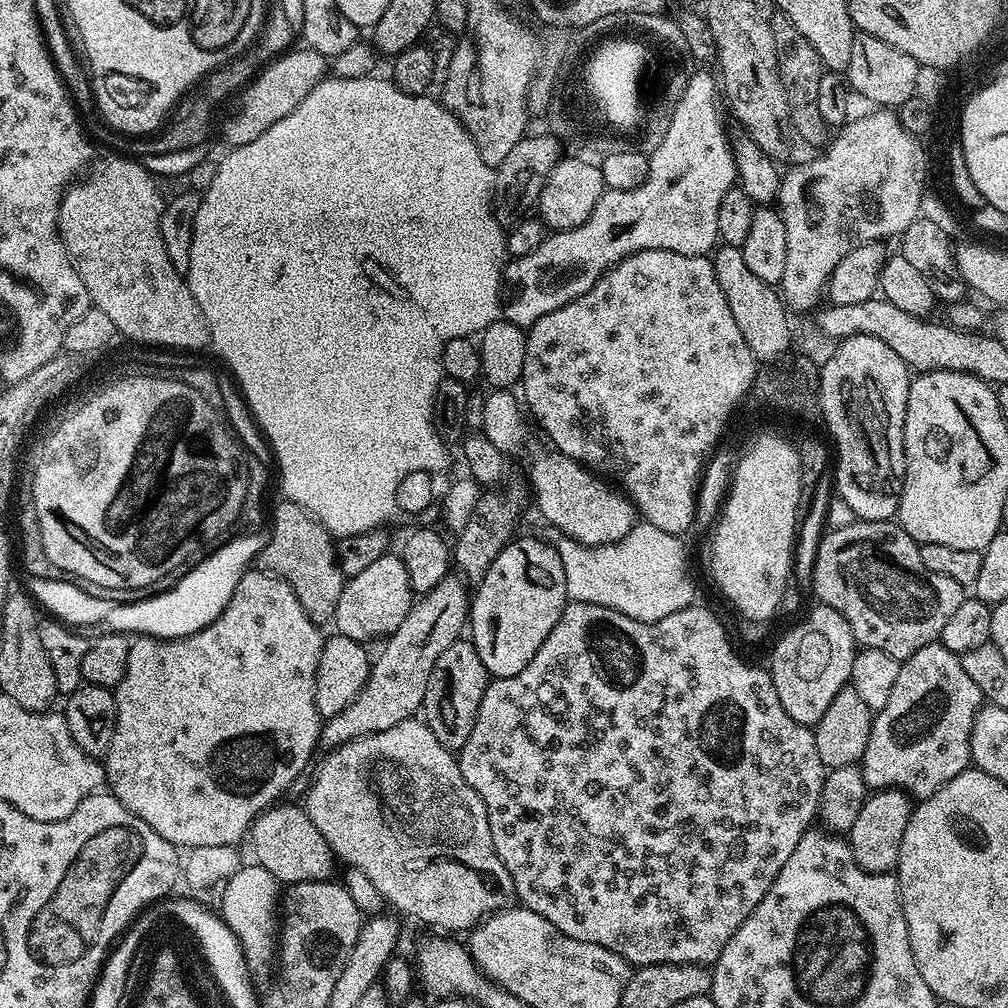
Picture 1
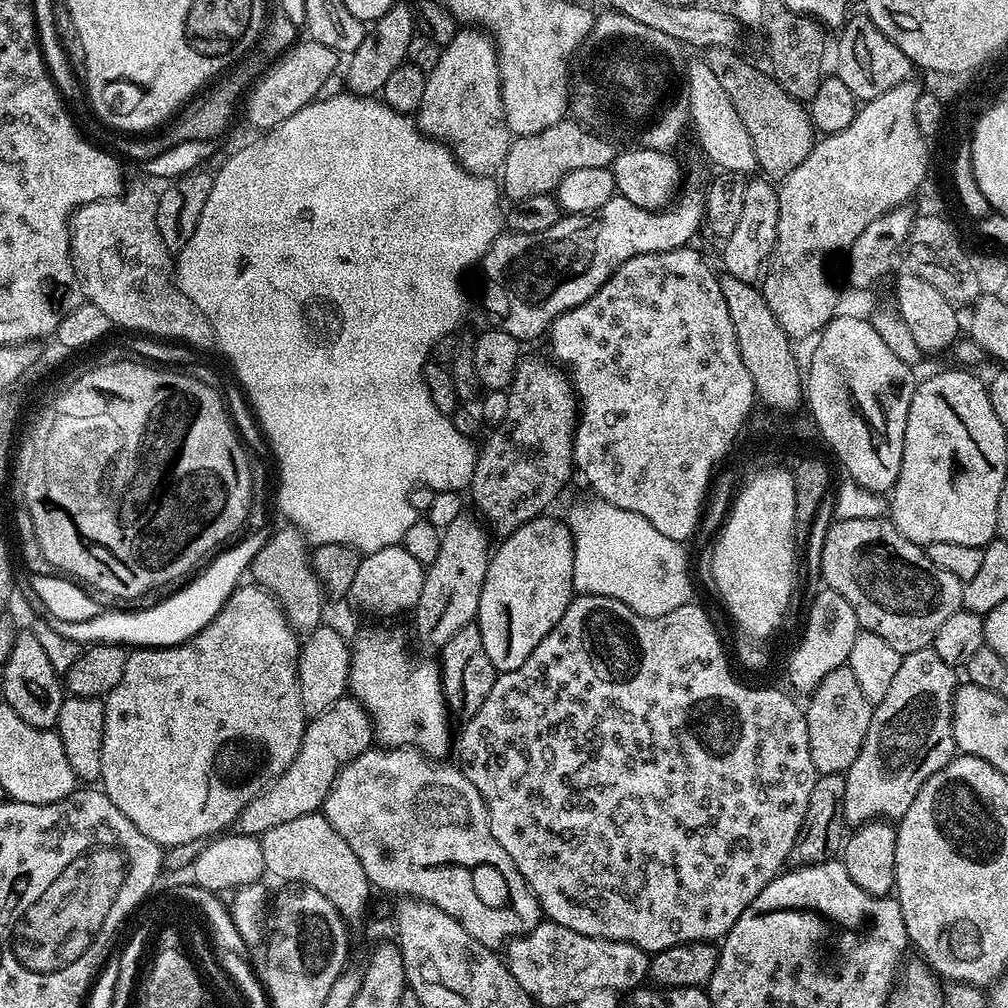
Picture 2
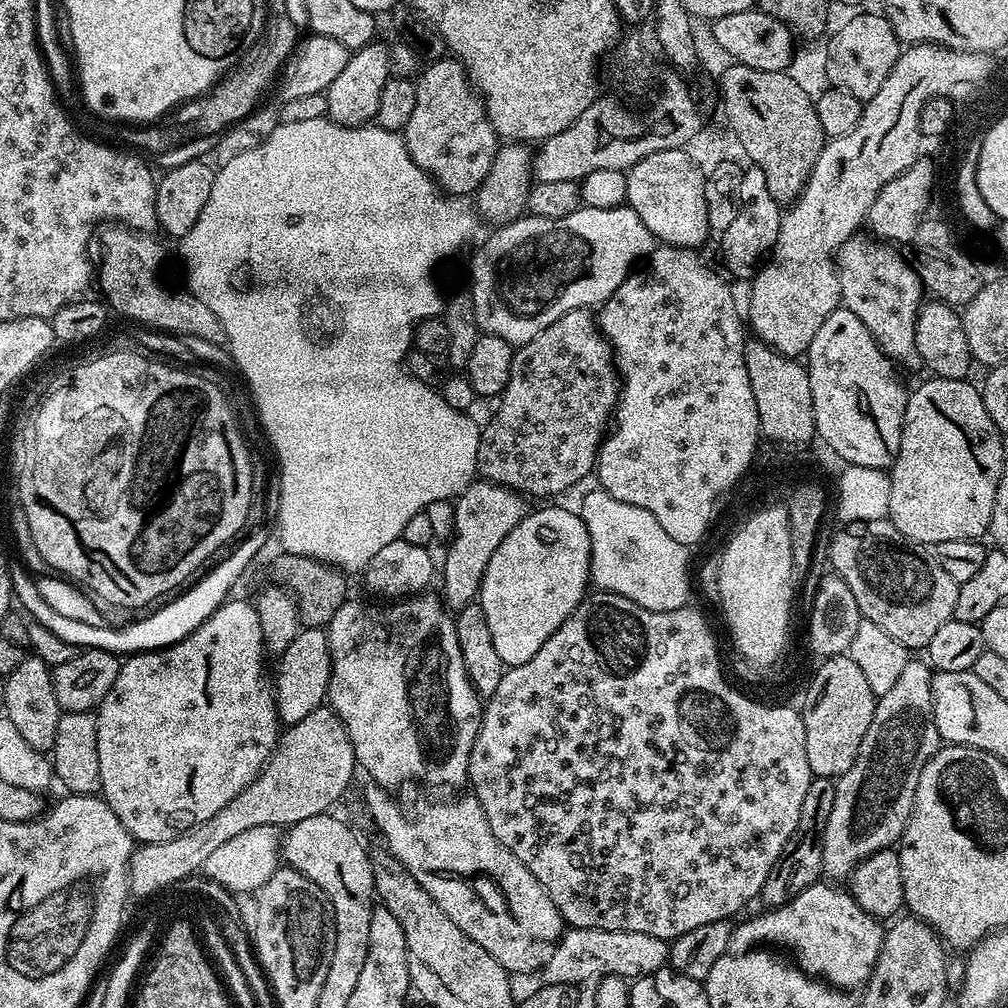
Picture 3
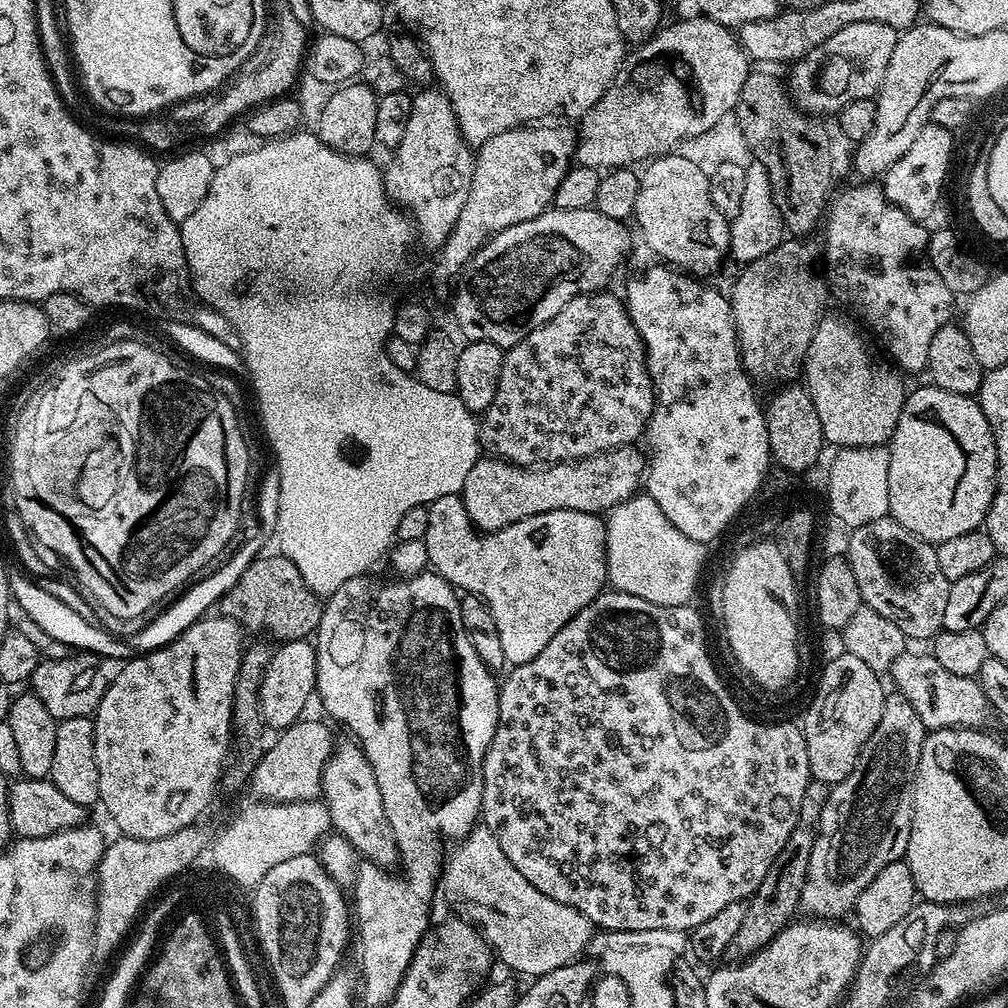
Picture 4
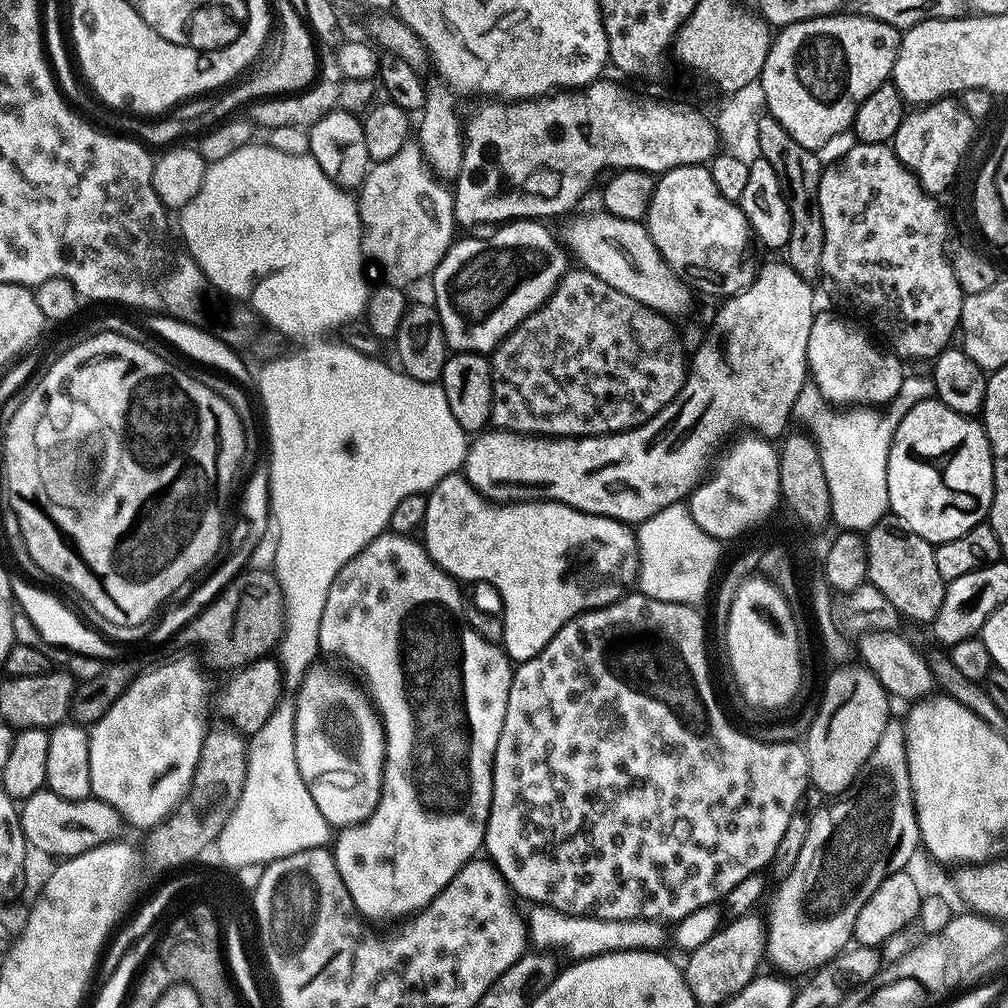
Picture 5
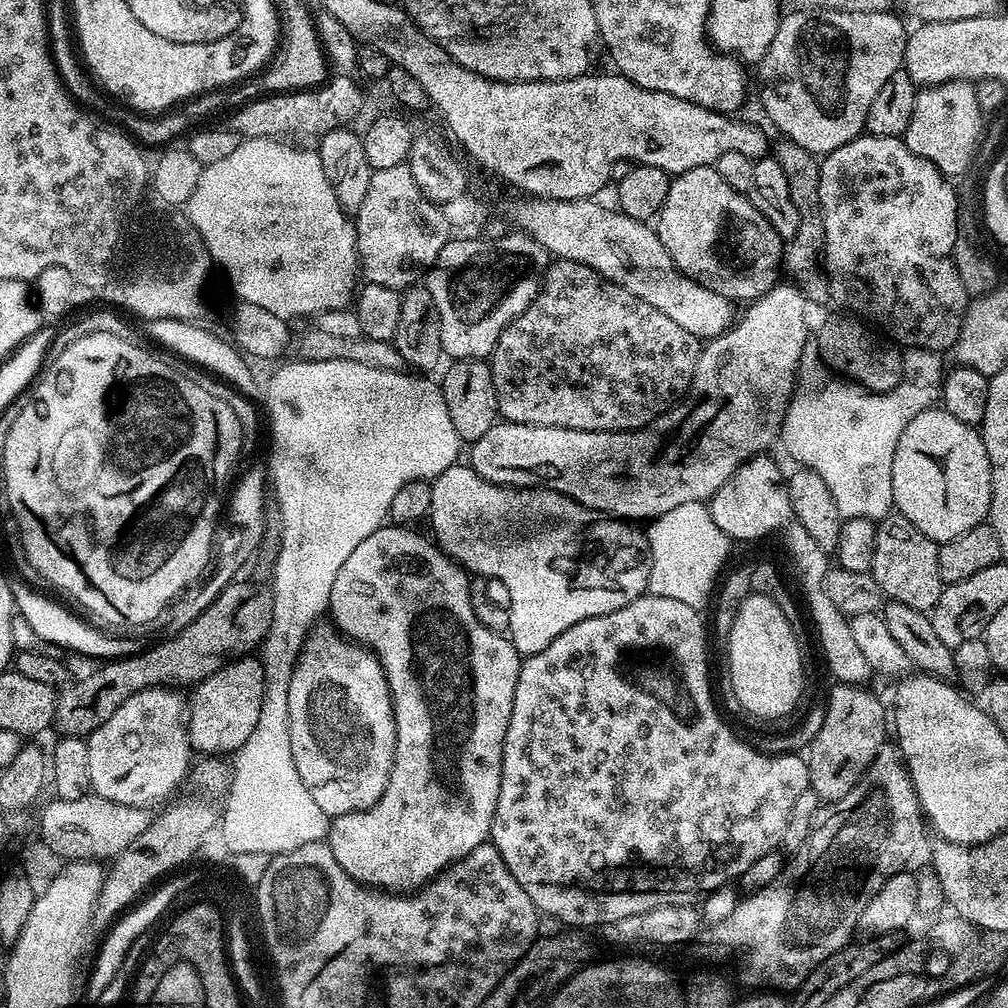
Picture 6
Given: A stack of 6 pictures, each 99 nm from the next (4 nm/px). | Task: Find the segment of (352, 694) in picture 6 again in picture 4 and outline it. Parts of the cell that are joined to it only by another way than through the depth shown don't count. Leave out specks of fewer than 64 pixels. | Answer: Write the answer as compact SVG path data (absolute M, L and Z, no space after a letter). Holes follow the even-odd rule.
M349 742L335 745L324 767L320 786L322 803L330 814L332 828L339 835L346 837L361 857L381 866L392 866L388 865L392 863L395 865L399 859L396 840L392 837L390 822L382 806L382 794L378 790L378 782L359 744Z

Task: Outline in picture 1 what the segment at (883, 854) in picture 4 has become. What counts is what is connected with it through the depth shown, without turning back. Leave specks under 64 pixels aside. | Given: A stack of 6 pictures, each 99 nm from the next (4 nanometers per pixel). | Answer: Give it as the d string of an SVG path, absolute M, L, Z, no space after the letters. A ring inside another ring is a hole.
M939 642L922 646L922 650L901 663L894 690L890 690L890 699L882 711L873 715L870 742L866 742L864 759L860 764L869 789L899 788L917 801L929 800L933 792L970 766L970 734L976 713L984 703L978 686L974 686L966 670L962 670L957 653L946 650L946 646Z

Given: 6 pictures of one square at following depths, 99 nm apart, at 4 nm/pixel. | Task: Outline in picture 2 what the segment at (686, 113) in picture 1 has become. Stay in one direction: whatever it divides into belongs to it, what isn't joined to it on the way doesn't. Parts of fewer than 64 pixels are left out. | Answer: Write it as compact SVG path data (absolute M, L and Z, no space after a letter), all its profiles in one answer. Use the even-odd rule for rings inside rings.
M685 183L674 203L663 210L634 206L634 202L617 194L594 214L565 215L554 226L540 233L505 231L493 242L482 261L487 323L521 342L532 340L535 336L543 337L553 320L591 298L630 257L691 245L692 235L704 224L704 193L701 185L699 188L696 184Z

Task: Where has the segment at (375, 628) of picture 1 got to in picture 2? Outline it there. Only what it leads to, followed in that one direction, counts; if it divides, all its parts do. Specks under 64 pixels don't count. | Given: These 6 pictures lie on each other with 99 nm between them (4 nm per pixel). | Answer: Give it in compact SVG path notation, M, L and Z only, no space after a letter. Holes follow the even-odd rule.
M402 544L383 547L382 550L367 553L361 559L347 599L356 607L376 614L411 611L421 597L425 571L425 565L418 562Z

